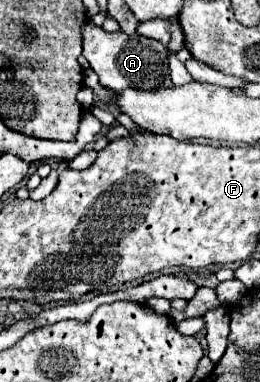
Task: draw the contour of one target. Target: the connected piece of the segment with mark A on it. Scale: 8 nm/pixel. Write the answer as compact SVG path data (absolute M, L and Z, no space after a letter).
M87 20L87 24L83 26L83 56L99 76L99 82L115 92L121 92L125 88L155 90L167 86L167 48L157 40L145 36L127 36L121 30L111 34Z

